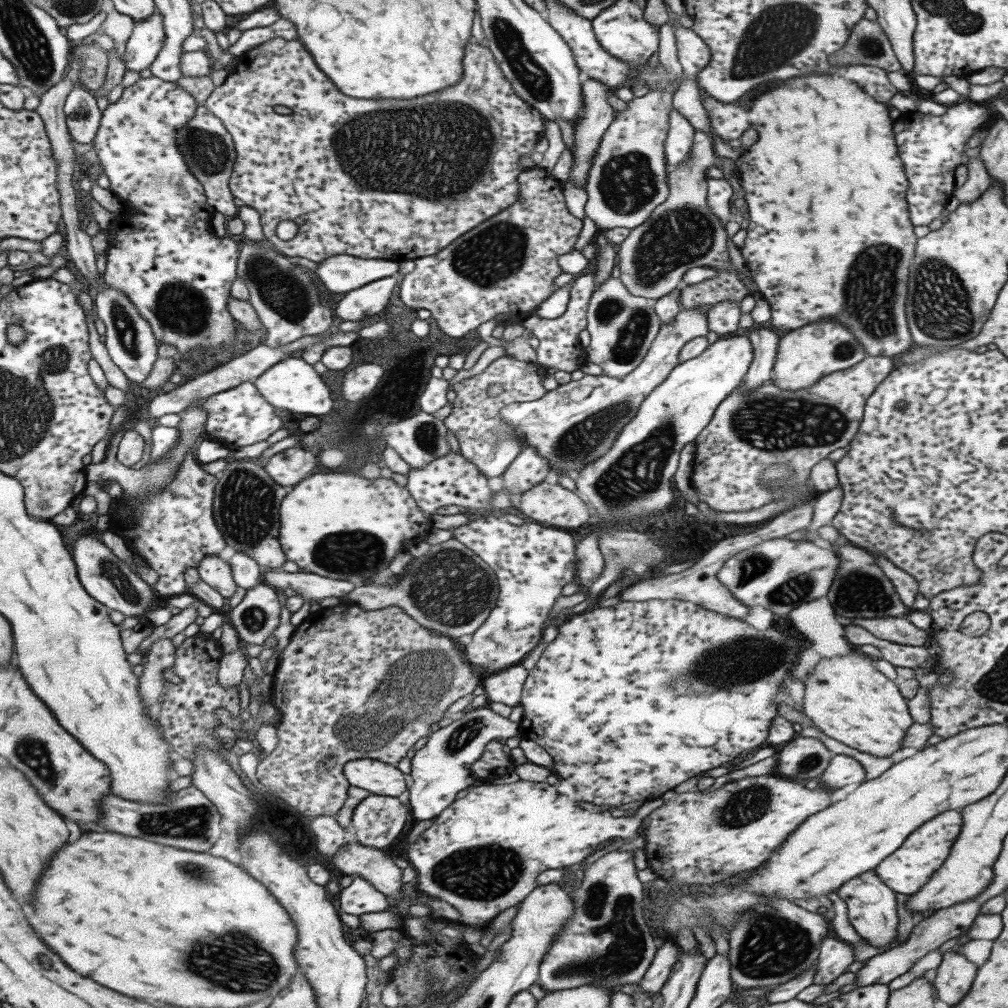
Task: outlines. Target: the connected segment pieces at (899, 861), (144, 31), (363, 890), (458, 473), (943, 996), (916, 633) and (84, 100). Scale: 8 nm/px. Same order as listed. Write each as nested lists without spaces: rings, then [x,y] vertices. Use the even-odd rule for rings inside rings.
[[[947,810],[939,814],[937,818],[931,818],[929,822],[925,822],[909,833],[901,846],[889,854],[889,858],[885,858],[879,866],[875,867],[876,875],[894,893],[911,895],[917,892],[947,858],[951,845],[959,834],[961,823],[960,810]]]
[[[158,10],[142,21],[136,21],[133,34],[126,44],[124,61],[129,70],[147,70],[166,45],[164,14]]]
[[[360,876],[353,878],[350,885],[339,891],[337,900],[339,900],[336,904],[337,911],[353,914],[353,916],[396,909],[384,894],[377,892],[369,882]]]
[[[447,450],[444,455],[433,459],[421,470],[410,469],[407,474],[405,488],[426,514],[431,515],[440,506],[459,506],[459,508],[490,508],[490,500],[494,495],[487,477],[479,474],[479,470],[461,453]]]
[[[954,950],[941,955],[941,963],[930,976],[931,984],[935,997],[953,1006],[967,994],[977,968]]]
[[[904,616],[883,618],[852,618],[854,625],[863,627],[875,638],[887,639],[905,646],[925,646],[928,632],[913,626]]]
[[[82,84],[73,88],[64,111],[73,140],[80,144],[94,142],[104,115],[94,92]]]

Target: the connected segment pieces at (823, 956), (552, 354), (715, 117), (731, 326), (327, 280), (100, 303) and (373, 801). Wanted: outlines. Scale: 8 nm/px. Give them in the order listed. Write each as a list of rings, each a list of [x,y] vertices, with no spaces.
[[[828,935],[821,939],[820,944],[812,983],[828,985],[839,974],[846,972],[845,968],[854,961],[854,953],[850,944],[833,939]]]
[[[593,274],[580,275],[573,278],[569,285],[569,296],[566,304],[566,309],[561,316],[551,319],[541,319],[534,311],[529,313],[521,321],[520,326],[523,329],[529,330],[534,338],[538,339],[538,347],[535,349],[535,363],[541,366],[548,366],[562,370],[563,372],[573,372],[577,370],[577,366],[583,364],[586,360],[584,349],[578,341],[579,332],[583,331],[586,326],[586,310],[591,293],[594,291],[596,284],[594,283]]]
[[[701,92],[711,131],[722,139],[736,139],[749,128],[749,112],[740,105],[723,103]]]
[[[721,301],[715,303],[706,312],[707,330],[717,337],[733,336],[737,332],[739,322],[739,303],[733,301]]]
[[[336,255],[317,264],[313,273],[327,290],[339,294],[391,276],[398,272],[397,265],[389,260]]]
[[[108,286],[103,292],[97,293],[94,299],[96,314],[106,326],[105,346],[113,357],[115,364],[121,368],[129,381],[144,383],[153,372],[158,359],[157,337],[149,322],[142,318],[133,301],[114,286]]]
[[[370,793],[353,810],[349,837],[361,846],[389,849],[407,820],[411,817],[403,797]]]

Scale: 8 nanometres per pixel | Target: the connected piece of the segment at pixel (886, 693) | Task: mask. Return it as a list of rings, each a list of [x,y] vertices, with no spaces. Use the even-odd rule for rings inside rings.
[[[858,649],[846,655],[821,658],[813,674],[807,674],[803,680],[803,714],[829,738],[859,752],[873,756],[889,756],[901,748],[907,727],[913,723],[909,716],[906,701],[899,694],[893,681],[889,681],[874,666],[874,659],[862,654]]]

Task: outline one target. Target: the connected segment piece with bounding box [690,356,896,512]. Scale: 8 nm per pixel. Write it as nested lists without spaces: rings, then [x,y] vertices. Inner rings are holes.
[[[865,356],[857,364],[829,373],[804,389],[781,390],[769,379],[750,391],[731,391],[693,442],[695,455],[690,480],[698,500],[717,512],[747,512],[772,504],[774,496],[780,494],[780,486],[804,490],[811,468],[829,452],[848,446],[861,422],[867,397],[894,368],[892,357]],[[771,465],[787,465],[791,469],[786,481],[776,482],[776,489],[768,489],[760,483],[762,472]]]

